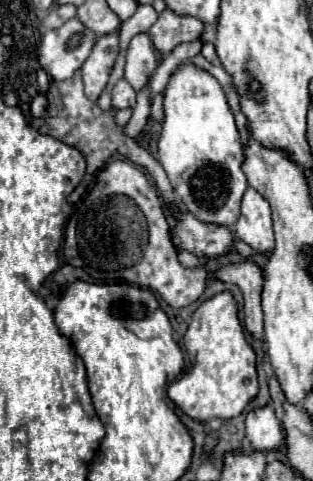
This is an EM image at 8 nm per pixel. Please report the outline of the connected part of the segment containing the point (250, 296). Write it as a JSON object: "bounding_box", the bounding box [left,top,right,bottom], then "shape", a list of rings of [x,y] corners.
{"bounding_box":[215,262,263,338],"shape":[[[235,262],[221,266],[215,276],[223,282],[233,282],[241,288],[245,296],[245,324],[255,338],[263,338],[263,312],[261,312],[261,290],[263,290],[263,270],[251,262]]]}

